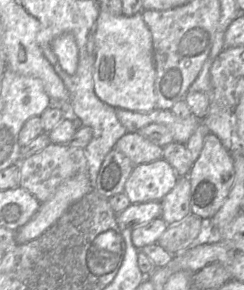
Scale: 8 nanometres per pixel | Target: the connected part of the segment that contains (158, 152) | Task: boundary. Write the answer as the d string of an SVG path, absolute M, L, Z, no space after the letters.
M127 132L115 144L114 149L127 156L134 166L162 158L163 148L142 137L138 132Z

